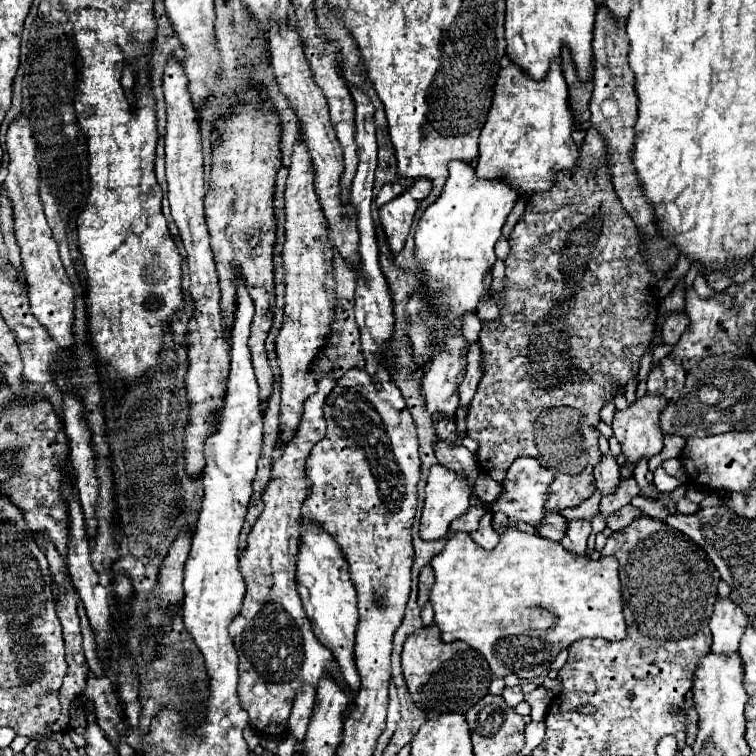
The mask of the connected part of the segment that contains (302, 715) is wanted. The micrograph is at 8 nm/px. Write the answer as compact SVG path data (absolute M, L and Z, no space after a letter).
M304 685L304 687L300 687L300 693L294 699L294 707L292 707L292 713L290 713L290 719L288 719L288 731L294 735L296 745L300 745L304 741L308 721L312 717L314 697L316 697L316 687Z

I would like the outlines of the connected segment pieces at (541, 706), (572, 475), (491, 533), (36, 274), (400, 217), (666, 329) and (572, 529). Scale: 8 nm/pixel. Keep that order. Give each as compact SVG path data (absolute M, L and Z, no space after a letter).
M538 687L536 691L526 694L524 699L526 699L526 701L530 703L530 707L532 707L530 717L532 717L534 721L542 721L542 719L544 719L544 715L546 715L548 703L550 703L550 701L546 699L546 695L544 695L544 687Z
M594 127L586 131L586 139L580 147L580 157L576 171L572 175L560 173L556 177L554 189L546 193L534 193L526 199L526 209L540 209L540 211L526 211L520 221L516 223L508 243L510 243L510 257L504 261L506 263L506 281L504 281L504 291L506 297L502 299L500 315L496 321L486 323L480 331L480 349L484 349L484 373L478 385L478 391L470 403L468 415L466 415L466 435L472 437L478 443L478 465L484 473L488 473L494 481L502 483L508 467L512 461L518 457L534 457L538 459L544 467L548 467L554 473L554 481L550 485L548 493L548 511L564 511L568 507L578 507L584 499L588 499L596 487L594 487L594 465L600 461L600 451L598 451L598 429L596 425L600 423L600 409L608 403L614 401L618 395L626 393L626 383L632 381L638 373L638 359L644 355L648 345L652 343L654 337L654 327L656 327L656 291L650 287L650 269L648 269L648 259L644 257L644 245L638 237L638 229L634 221L624 213L620 199L616 197L616 191L612 189L612 181L608 175L606 167L606 147L602 137Z
M486 513L482 519L480 519L480 527L470 533L470 537L480 543L484 549L494 549L498 545L498 533L492 529L492 515Z
M18 115L6 133L6 147L10 155L8 177L2 185L4 193L12 201L14 211L14 235L20 247L26 285L28 285L28 299L34 317L48 329L52 339L60 347L72 345L72 321L74 321L74 287L66 277L62 261L58 257L58 247L52 239L52 231L46 223L42 203L38 197L38 163L34 159L34 139L32 129L24 115Z
M418 179L400 197L396 197L380 207L380 223L386 233L392 255L400 253L400 249L404 247L410 225L412 225L414 211L418 209L418 203L430 193L430 189L432 189L432 181Z
M684 313L670 315L666 319L664 327L662 327L662 345L670 345L670 347L676 345L680 335L682 335L682 331L686 329L686 325L688 325L688 319L686 319Z
M570 521L568 531L560 543L570 553L586 553L586 541L588 541L590 533L592 533L592 529L590 529L588 521Z

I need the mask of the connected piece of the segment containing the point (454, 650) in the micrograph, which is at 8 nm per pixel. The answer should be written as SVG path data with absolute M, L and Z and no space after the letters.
M436 625L422 627L406 639L402 651L402 671L412 701L430 719L436 719L442 713L466 713L488 695L492 681L492 673L484 657L462 641L444 643Z

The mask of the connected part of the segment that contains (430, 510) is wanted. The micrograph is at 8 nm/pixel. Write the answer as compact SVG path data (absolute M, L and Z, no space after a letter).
M440 465L430 467L426 497L420 517L420 537L424 541L438 541L448 535L450 521L460 517L468 507L468 487L454 471Z

